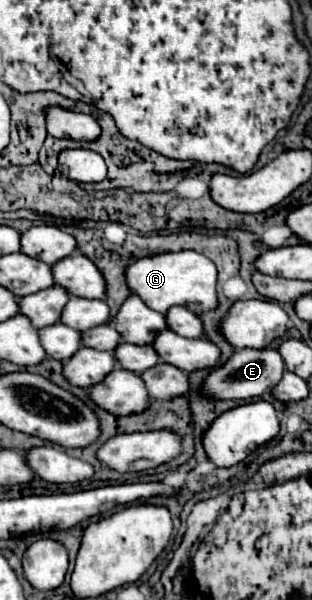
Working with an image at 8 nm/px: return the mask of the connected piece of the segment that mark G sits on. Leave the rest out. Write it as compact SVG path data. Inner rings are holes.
M194 250L158 254L156 258L140 258L136 266L128 266L128 286L132 286L132 292L144 298L152 310L160 310L162 314L172 306L182 306L196 314L210 312L218 306L216 266L210 258Z

